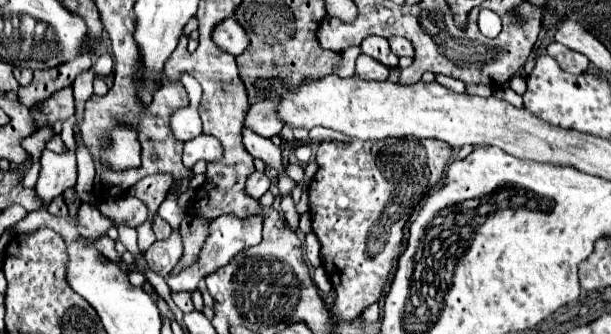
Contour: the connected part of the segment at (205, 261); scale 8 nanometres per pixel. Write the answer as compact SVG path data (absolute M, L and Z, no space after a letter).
M254 215L254 217L248 217L248 219L232 219L232 217L214 219L214 223L208 229L208 237L206 237L196 261L188 269L182 269L178 275L168 275L166 277L170 293L194 291L202 277L206 277L208 273L224 267L224 263L228 263L228 259L232 259L232 255L236 255L236 251L242 251L244 247L252 247L252 245L260 243L260 239L262 239L260 215Z

